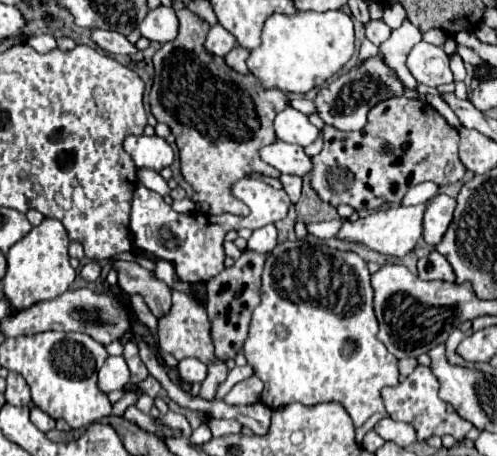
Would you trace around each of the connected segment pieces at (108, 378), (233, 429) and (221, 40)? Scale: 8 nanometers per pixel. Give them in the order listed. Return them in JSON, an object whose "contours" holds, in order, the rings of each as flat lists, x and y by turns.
{"contours":[[[109,356,103,368,99,370,99,388,107,394,113,390,121,390,129,380,131,374,123,356]],[[211,420,209,428,213,436,227,436,227,434,239,434,243,430,243,424,237,420]],[[221,24,211,26,211,30,207,34,207,42,205,42,205,48,211,54,215,54,215,56,227,56,235,46,237,46,237,38,231,32,227,32]]]}

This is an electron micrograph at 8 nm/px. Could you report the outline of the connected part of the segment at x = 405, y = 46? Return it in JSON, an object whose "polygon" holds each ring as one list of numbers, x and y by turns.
{"polygon":[[405,20,397,30,393,30,393,34,379,46,379,56,383,58,383,62,397,74,397,78,411,90,415,90,417,82,411,76,405,60,409,50,421,40,421,32,409,22]]}

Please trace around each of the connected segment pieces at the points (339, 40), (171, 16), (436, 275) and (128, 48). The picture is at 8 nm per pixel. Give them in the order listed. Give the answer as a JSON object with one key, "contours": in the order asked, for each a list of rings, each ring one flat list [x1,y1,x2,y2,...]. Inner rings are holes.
{"contours":[[[343,10,295,12,293,16,273,14,263,26,263,42,247,60,247,66,263,86,279,88,287,94,305,94,337,74,355,52,353,20]],[[159,6,155,10,149,10,147,18,139,24,141,36,155,42,171,42,177,36,179,20,175,16,175,10,169,6]],[[433,250,427,258,419,258,417,270,419,270,419,278,423,280,447,280,447,282,455,280,455,272,451,264,437,250]],[[93,28,91,36,89,36,101,50,109,52,109,54,135,54,137,48,119,32,111,32,111,30,99,30]]]}

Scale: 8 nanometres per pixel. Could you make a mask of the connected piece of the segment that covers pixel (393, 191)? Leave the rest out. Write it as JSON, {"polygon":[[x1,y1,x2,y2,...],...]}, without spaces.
{"polygon":[[391,96,387,100,377,102,369,114,367,124,363,130,357,132,343,132,335,130,333,126,323,126,323,150,311,158,313,170,311,170,311,186,319,194,321,200,325,200,331,206,349,204,357,212,373,212,385,204,401,202,405,192,411,186,417,186,421,182,435,182,437,186,455,184,465,176,465,166,459,160,457,146,459,146,459,134,455,128,447,124,447,120,429,104,423,104,419,100,409,100,407,96]]}

